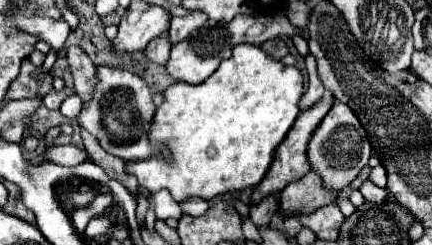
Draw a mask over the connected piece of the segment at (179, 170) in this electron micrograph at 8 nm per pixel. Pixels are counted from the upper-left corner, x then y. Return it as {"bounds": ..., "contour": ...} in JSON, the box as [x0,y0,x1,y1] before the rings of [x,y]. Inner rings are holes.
{"bounds":[128,45,304,203],"contour":[[[238,45],[234,47],[232,57],[220,63],[220,67],[204,83],[190,85],[178,81],[166,89],[166,99],[154,115],[152,139],[168,143],[174,163],[152,163],[152,159],[136,161],[128,163],[128,173],[136,175],[140,187],[148,189],[150,193],[168,189],[178,203],[190,197],[212,199],[222,193],[234,193],[246,187],[256,187],[264,179],[274,159],[276,147],[282,143],[294,119],[298,117],[298,103],[302,95],[304,77],[300,69],[268,57],[268,53],[258,45]]]}

